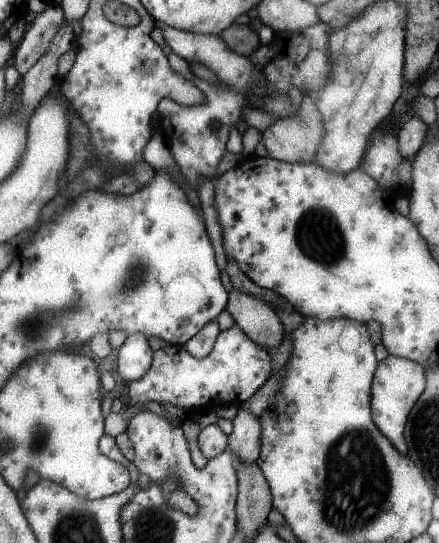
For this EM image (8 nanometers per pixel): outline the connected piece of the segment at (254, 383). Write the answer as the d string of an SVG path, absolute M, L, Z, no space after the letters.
M237 323L220 331L212 352L202 360L192 358L183 345L169 345L154 351L153 363L140 380L130 382L130 408L146 402L172 404L188 416L202 416L220 406L240 406L269 378L272 371L270 352L253 340Z

